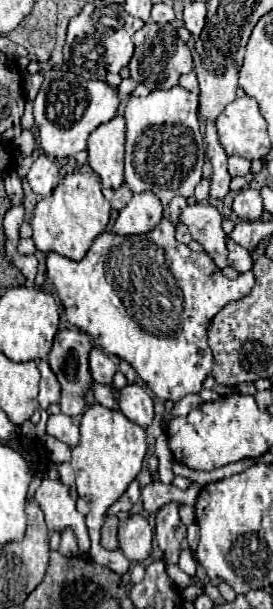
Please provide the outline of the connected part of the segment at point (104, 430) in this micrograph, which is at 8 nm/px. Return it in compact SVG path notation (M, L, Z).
M92 404L82 420L80 420L80 442L72 450L70 464L76 472L78 496L90 504L90 514L86 516L88 534L92 540L90 556L98 564L106 564L110 570L124 574L130 566L128 558L118 550L106 550L100 546L100 528L106 518L106 510L126 492L128 484L142 470L142 460L146 456L146 430L132 420L128 420L122 412L104 408L100 404Z

